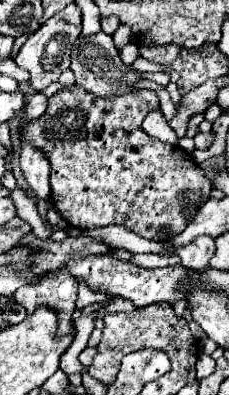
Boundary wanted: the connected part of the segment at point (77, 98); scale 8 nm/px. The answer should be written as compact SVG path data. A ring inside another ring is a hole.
M71 85L49 97L47 111L39 119L21 125L19 141L45 151L45 157L51 163L51 201L69 225L81 229L123 225L141 237L157 239L161 227L173 227L173 231L185 227L187 217L183 215L181 193L195 191L203 195L203 201L209 199L211 183L205 179L203 169L195 165L181 147L167 145L143 131L141 123L145 115L157 109L159 97L149 89L133 91L117 99L97 99L81 85Z

